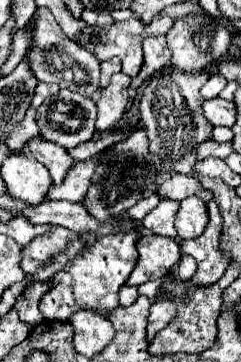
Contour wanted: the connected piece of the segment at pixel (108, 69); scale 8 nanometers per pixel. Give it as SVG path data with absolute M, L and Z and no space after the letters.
M116 59L104 61L104 63L100 63L100 69L102 69L102 75L100 75L100 89L104 89L104 87L108 85L110 77L120 71L120 61L116 61Z

